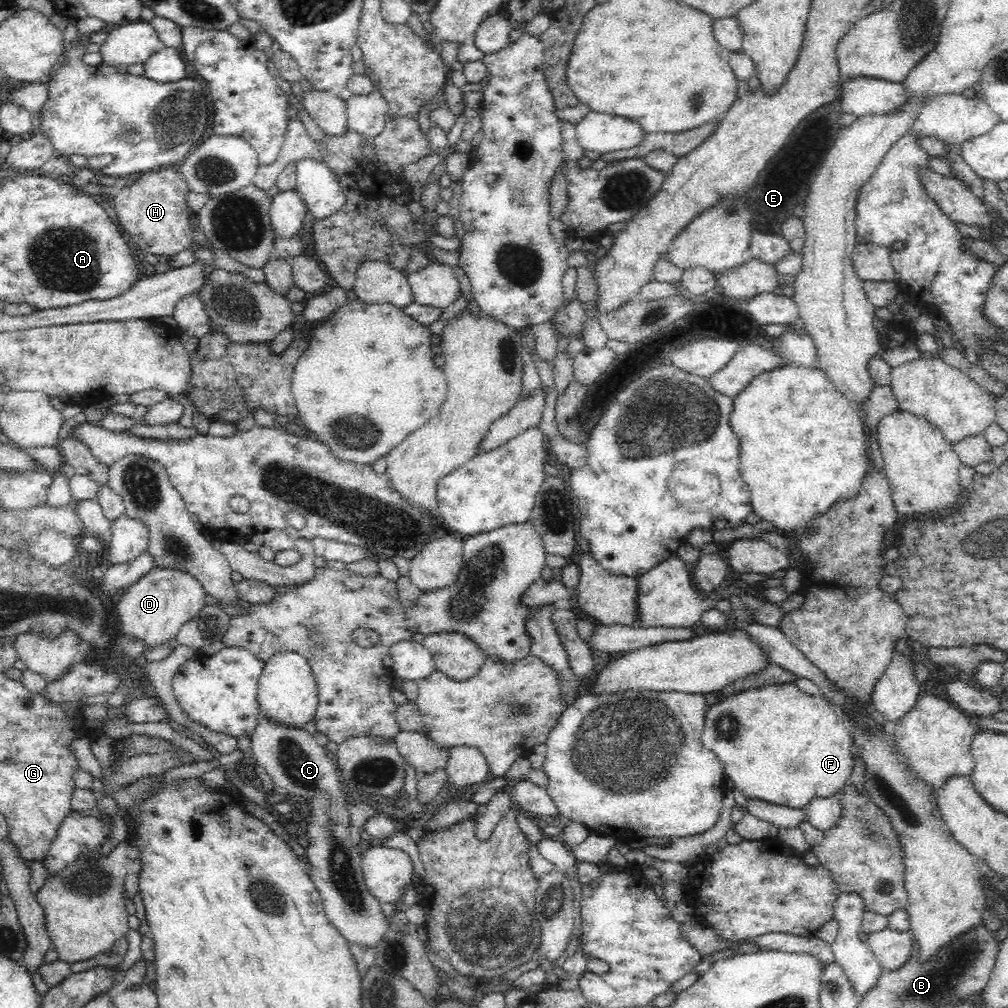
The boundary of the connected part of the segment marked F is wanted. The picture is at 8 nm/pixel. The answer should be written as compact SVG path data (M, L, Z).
M792 683L772 684L772 686L734 694L734 696L730 696L730 698L725 700L720 699L719 704L708 707L705 714L705 727L701 734L701 741L709 751L712 751L718 757L718 760L724 767L725 776L734 782L734 786L742 791L742 794L747 799L758 799L764 802L776 803L778 806L796 807L796 809L804 810L813 798L828 798L848 784L855 763L853 758L852 732L850 730L851 723L848 719L838 715L835 706L821 695L804 694Z

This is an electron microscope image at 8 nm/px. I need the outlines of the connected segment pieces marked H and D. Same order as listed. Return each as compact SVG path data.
M172 168L162 169L162 172L144 173L144 176L134 182L132 186L124 188L114 196L113 207L116 211L118 222L123 230L130 234L133 244L157 256L174 256L188 248L194 247L196 241L192 230L188 226L190 208L184 200L188 192L188 185L178 178L178 172Z
M154 568L132 583L116 603L120 640L123 644L130 639L140 640L144 649L168 645L167 642L176 637L182 626L195 618L207 603L207 593L190 574L180 569Z

